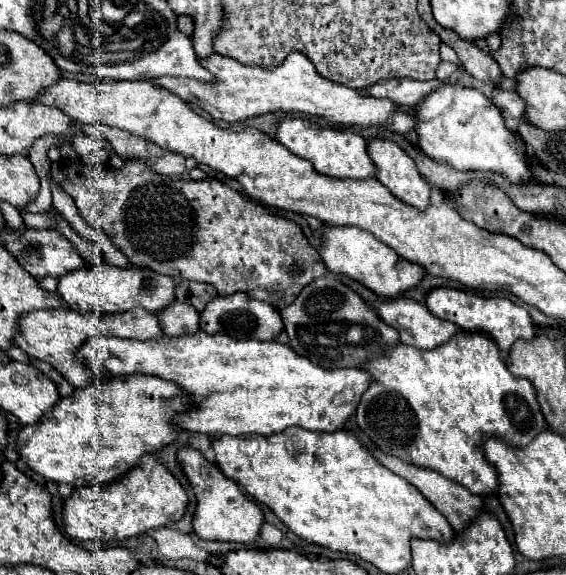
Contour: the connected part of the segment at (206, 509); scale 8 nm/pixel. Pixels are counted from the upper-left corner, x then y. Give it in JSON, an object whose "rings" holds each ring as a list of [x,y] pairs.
{"rings":[[[193,448],[179,450],[177,460],[197,500],[195,514],[193,514],[195,534],[203,540],[223,540],[223,542],[239,542],[239,544],[253,542],[259,536],[263,524],[261,508],[253,500],[249,500],[233,480],[225,478],[221,470],[213,462],[209,462],[199,450]]]}

